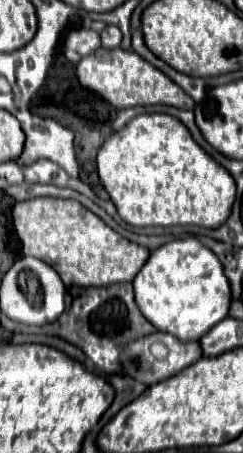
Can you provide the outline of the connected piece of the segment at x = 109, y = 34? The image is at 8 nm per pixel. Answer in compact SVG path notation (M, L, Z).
M108 25L108 27L100 33L100 37L102 37L102 47L106 47L106 49L114 49L114 47L118 47L120 41L122 41L122 33L120 33L120 29L118 29L116 25Z

